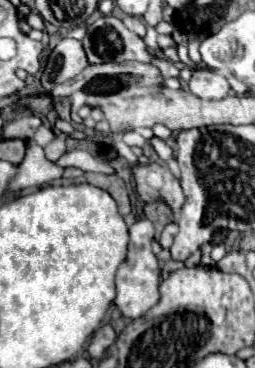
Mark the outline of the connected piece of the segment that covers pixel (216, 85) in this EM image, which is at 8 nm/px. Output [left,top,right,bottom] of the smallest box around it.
[189,70,231,100]

